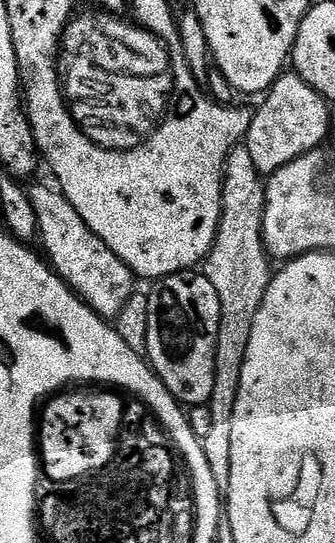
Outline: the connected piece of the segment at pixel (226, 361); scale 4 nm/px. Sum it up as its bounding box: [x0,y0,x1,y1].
[203,145,271,484]

